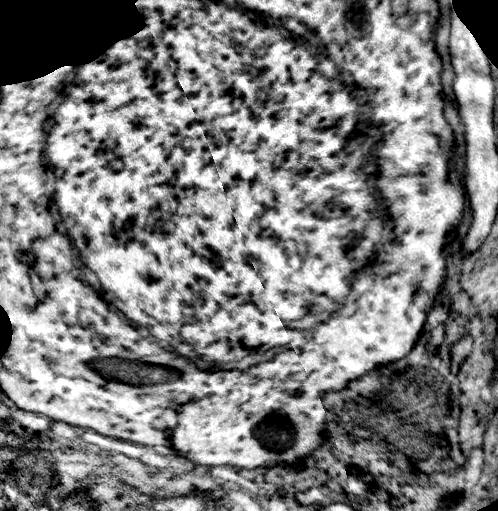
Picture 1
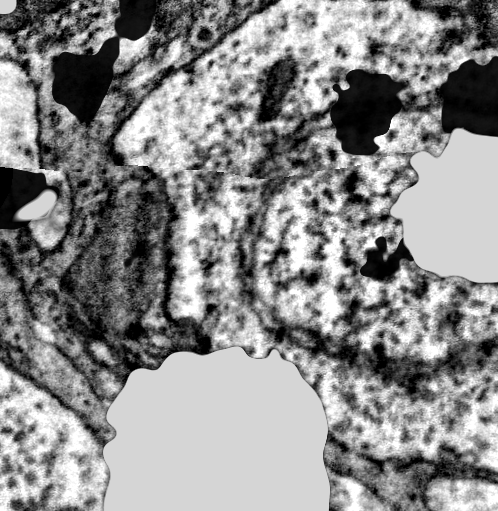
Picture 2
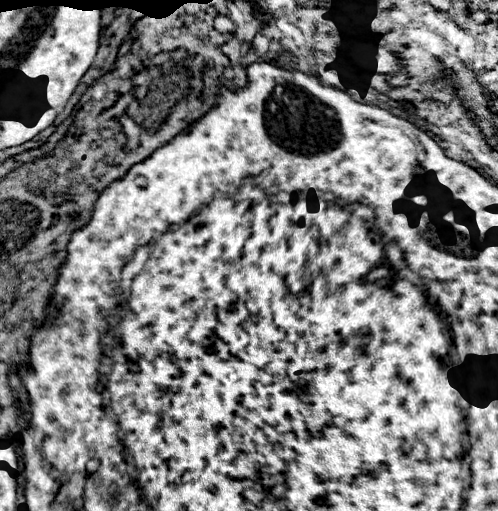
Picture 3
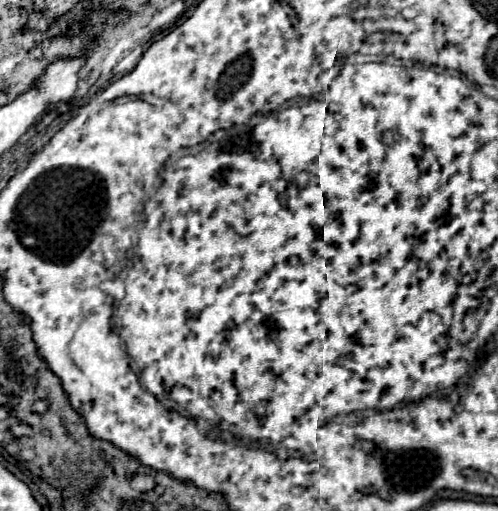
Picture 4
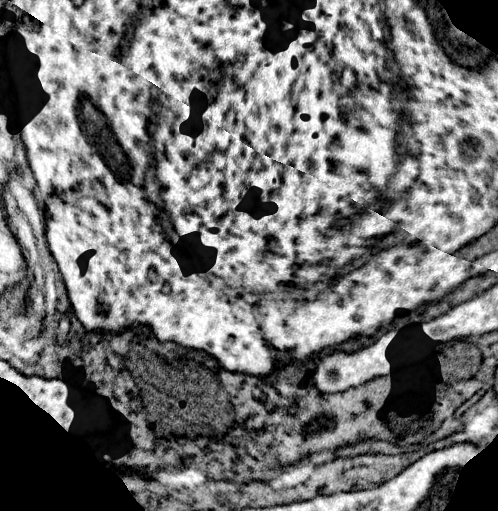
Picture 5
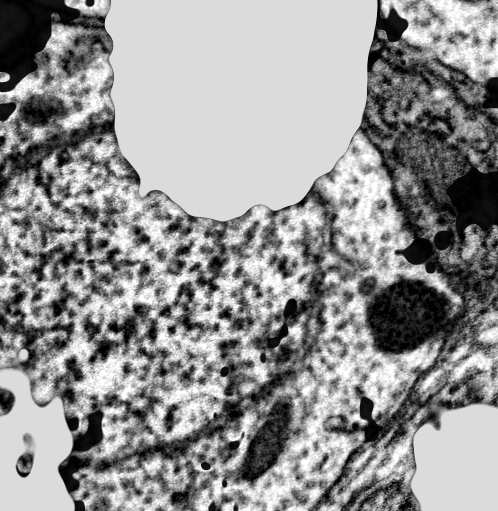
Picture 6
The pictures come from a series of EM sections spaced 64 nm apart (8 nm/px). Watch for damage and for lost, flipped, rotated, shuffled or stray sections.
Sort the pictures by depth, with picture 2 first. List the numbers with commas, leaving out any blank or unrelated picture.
2, 5, 1, 6, 3, 4

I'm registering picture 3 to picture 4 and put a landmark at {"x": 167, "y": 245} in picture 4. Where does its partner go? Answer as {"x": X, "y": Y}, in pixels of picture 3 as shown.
{"x": 286, "y": 226}

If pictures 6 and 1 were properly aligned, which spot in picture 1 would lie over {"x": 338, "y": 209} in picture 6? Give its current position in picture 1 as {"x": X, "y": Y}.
{"x": 354, "y": 326}

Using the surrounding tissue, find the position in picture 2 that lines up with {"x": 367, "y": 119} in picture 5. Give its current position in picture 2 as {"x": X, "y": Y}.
{"x": 450, "y": 342}

